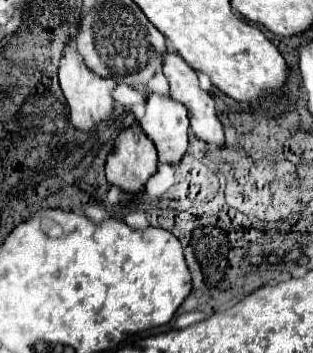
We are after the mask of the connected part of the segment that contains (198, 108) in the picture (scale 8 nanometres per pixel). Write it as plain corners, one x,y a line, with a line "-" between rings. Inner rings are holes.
168,52
166,58
164,58
164,76
166,76
168,82
170,82
170,96
172,96
176,102
180,102
180,104
184,104
184,106
188,108
190,132
192,132
196,138
200,138
200,140
204,140
204,142
208,142
208,144
224,146
224,144
226,144
226,142
224,142
224,126
222,126
222,122
220,122
220,118
218,118
216,110
214,110
214,100
212,100
212,96
200,88
196,72
194,72
178,54

